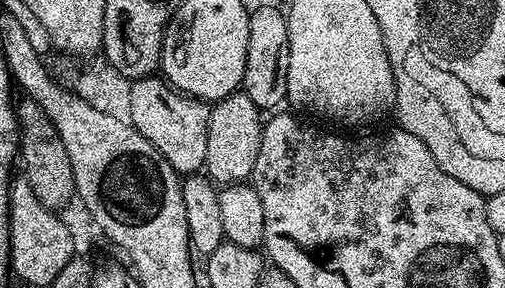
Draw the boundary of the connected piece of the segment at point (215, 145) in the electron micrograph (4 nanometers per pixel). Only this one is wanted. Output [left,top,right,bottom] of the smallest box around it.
[204,93,262,184]

